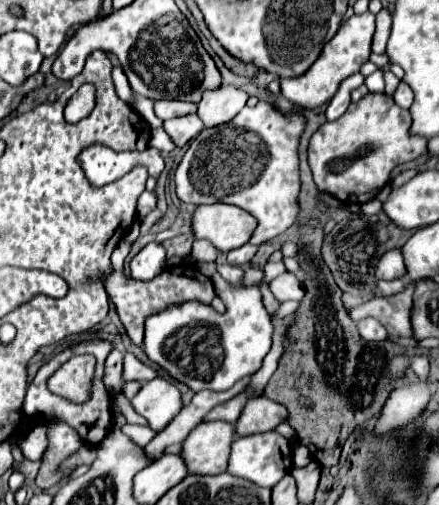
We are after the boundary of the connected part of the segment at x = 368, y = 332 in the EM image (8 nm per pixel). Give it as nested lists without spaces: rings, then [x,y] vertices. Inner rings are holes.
[[[371,317],[357,323],[357,329],[359,329],[359,335],[367,341],[383,341],[387,337],[385,327],[377,319],[371,319]]]

